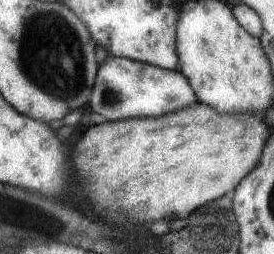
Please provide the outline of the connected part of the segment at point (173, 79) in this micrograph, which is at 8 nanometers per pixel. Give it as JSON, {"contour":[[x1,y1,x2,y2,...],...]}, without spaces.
{"contour":[[110,56,100,64,99,76,92,87,89,110,104,116,107,121,116,122,135,118,159,119,188,108,198,102,195,89,179,71,168,70,144,64,131,58]]}

